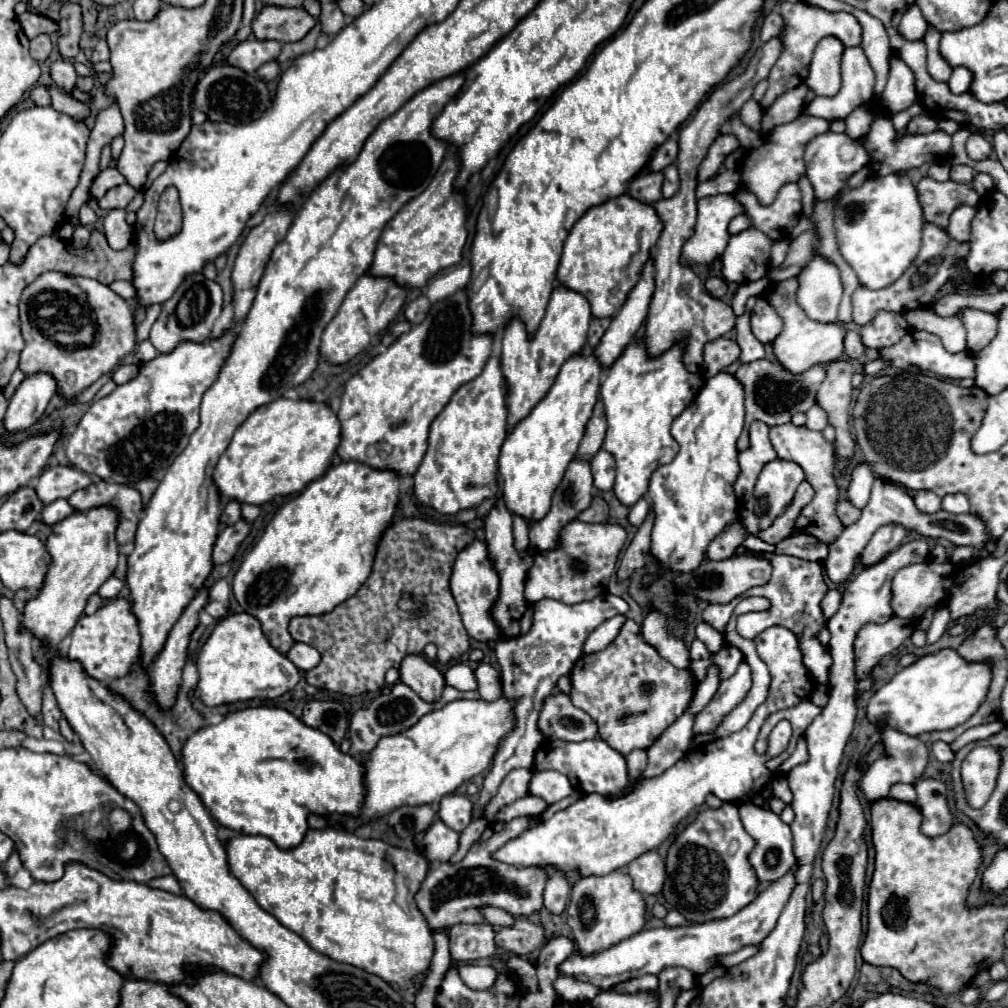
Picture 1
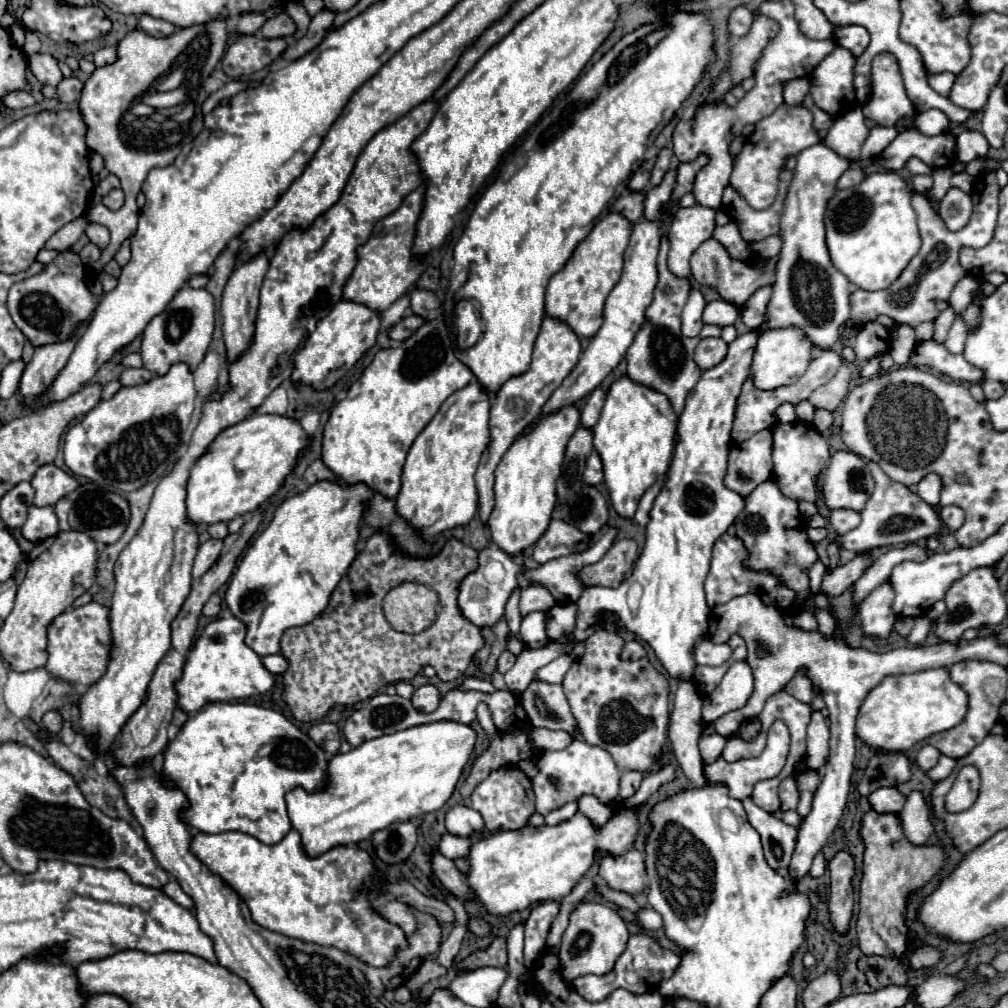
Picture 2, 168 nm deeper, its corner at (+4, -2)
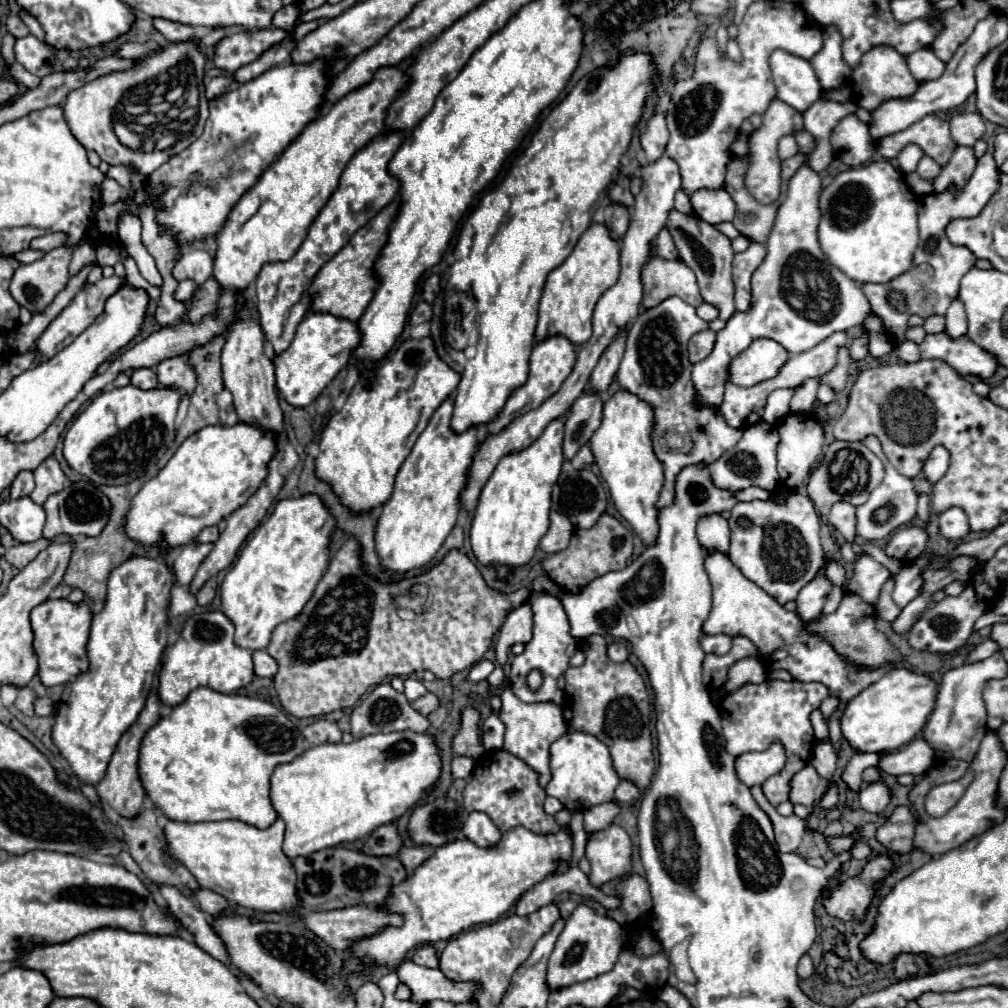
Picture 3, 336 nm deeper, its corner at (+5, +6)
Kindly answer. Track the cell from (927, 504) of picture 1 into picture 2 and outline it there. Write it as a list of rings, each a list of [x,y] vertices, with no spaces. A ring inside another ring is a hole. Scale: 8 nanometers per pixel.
[[[928,474],[924,480],[920,480],[920,484],[916,486],[916,494],[930,506],[938,506],[940,500],[940,478],[936,474]]]

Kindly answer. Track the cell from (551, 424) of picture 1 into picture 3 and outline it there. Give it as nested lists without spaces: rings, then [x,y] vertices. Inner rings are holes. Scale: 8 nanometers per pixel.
[[[553,420],[527,448],[499,460],[481,490],[471,524],[471,548],[483,566],[523,568],[531,562],[539,540],[549,528],[551,488],[563,464],[563,420]]]

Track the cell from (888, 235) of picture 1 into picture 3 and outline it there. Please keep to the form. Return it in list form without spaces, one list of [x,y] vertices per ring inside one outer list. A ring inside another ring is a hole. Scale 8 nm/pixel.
[[[887,160],[839,172],[819,196],[819,244],[833,266],[855,282],[891,282],[907,272],[919,244],[917,196]]]

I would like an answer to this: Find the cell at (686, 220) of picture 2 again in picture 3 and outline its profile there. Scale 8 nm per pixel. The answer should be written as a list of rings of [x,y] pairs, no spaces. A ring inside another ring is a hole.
[[[663,228],[663,230],[655,236],[655,240],[651,242],[651,252],[657,254],[657,256],[661,256],[661,258],[669,258],[669,260],[673,260],[673,258],[679,256],[679,254],[675,252],[675,244],[673,244],[671,234],[669,234],[667,228]]]

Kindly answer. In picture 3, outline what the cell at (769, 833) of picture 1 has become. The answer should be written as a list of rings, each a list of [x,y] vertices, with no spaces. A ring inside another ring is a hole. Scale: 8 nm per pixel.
[[[753,786],[751,788],[757,804],[769,814],[771,822],[773,822],[773,828],[775,828],[775,840],[777,840],[777,846],[781,852],[795,852],[803,840],[803,834],[805,834],[805,820],[801,820],[799,816],[781,816],[771,804],[769,800],[765,798],[761,786]]]

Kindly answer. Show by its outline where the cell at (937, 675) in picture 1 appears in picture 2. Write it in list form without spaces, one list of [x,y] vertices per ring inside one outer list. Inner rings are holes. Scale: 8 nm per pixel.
[[[932,668],[914,674],[884,678],[860,706],[856,734],[876,750],[904,752],[916,742],[956,728],[968,712],[968,694],[950,680],[948,668]]]

